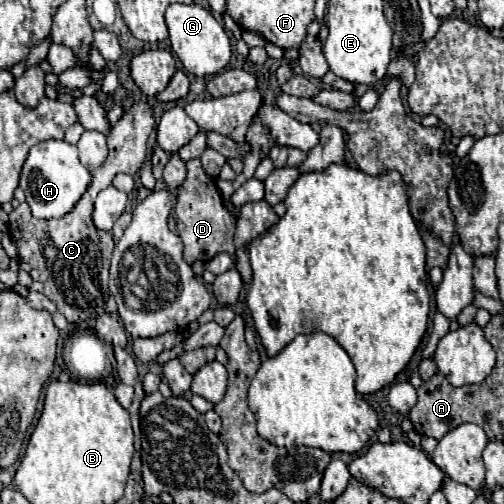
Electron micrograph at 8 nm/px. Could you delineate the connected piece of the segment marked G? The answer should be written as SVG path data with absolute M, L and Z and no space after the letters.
M170 4L166 10L170 44L174 54L184 64L184 70L194 76L212 76L226 68L232 56L232 44L224 26L200 4Z

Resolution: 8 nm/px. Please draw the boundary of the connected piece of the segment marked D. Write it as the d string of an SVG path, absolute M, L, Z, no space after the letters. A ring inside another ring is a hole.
M200 160L186 162L186 168L188 176L184 184L178 188L178 200L176 200L176 226L178 236L184 242L184 260L188 264L194 264L196 260L208 262L220 252L234 254L232 236L236 228L236 218L226 210L216 180L204 172Z

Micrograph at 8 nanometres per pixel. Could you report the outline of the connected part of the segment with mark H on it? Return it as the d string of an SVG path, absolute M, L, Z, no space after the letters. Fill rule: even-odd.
M46 140L36 144L22 168L20 188L26 194L26 202L32 208L32 216L36 218L58 218L68 214L80 196L86 192L92 174L80 164L78 148L64 140ZM50 164L50 168L48 168Z

